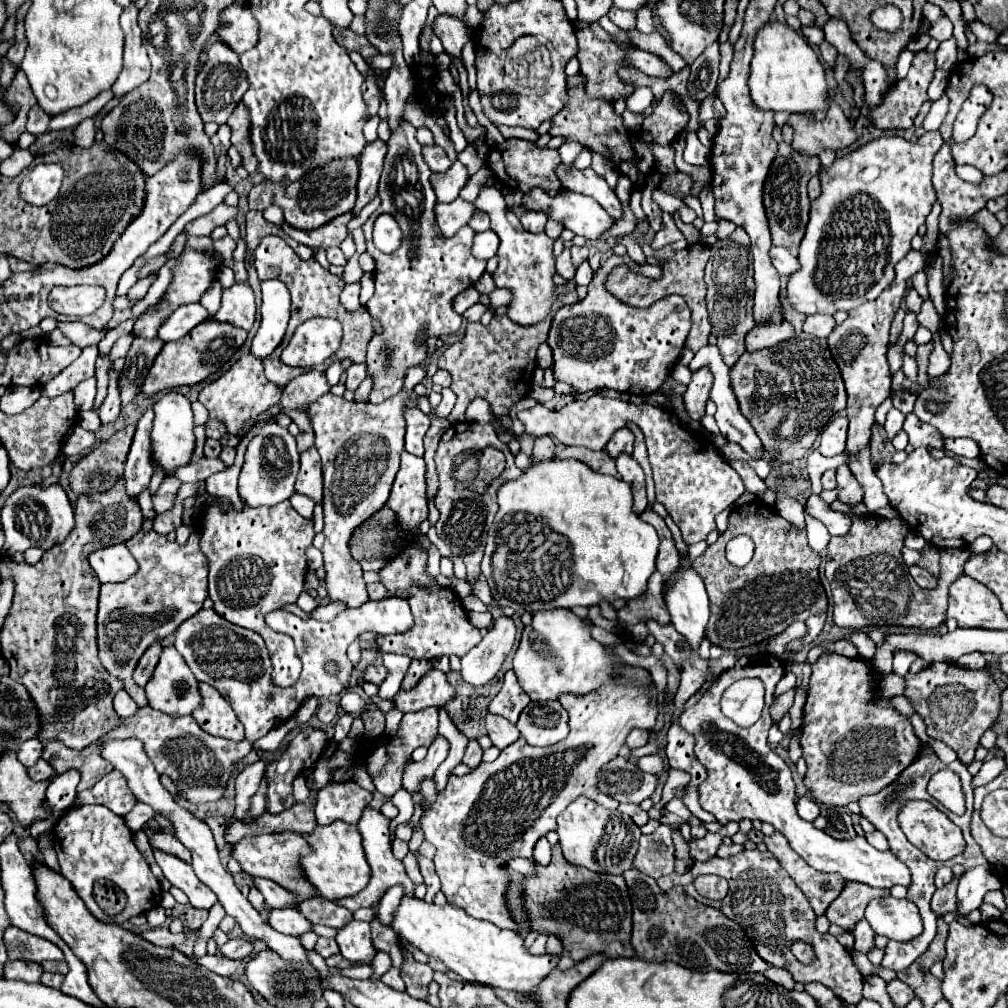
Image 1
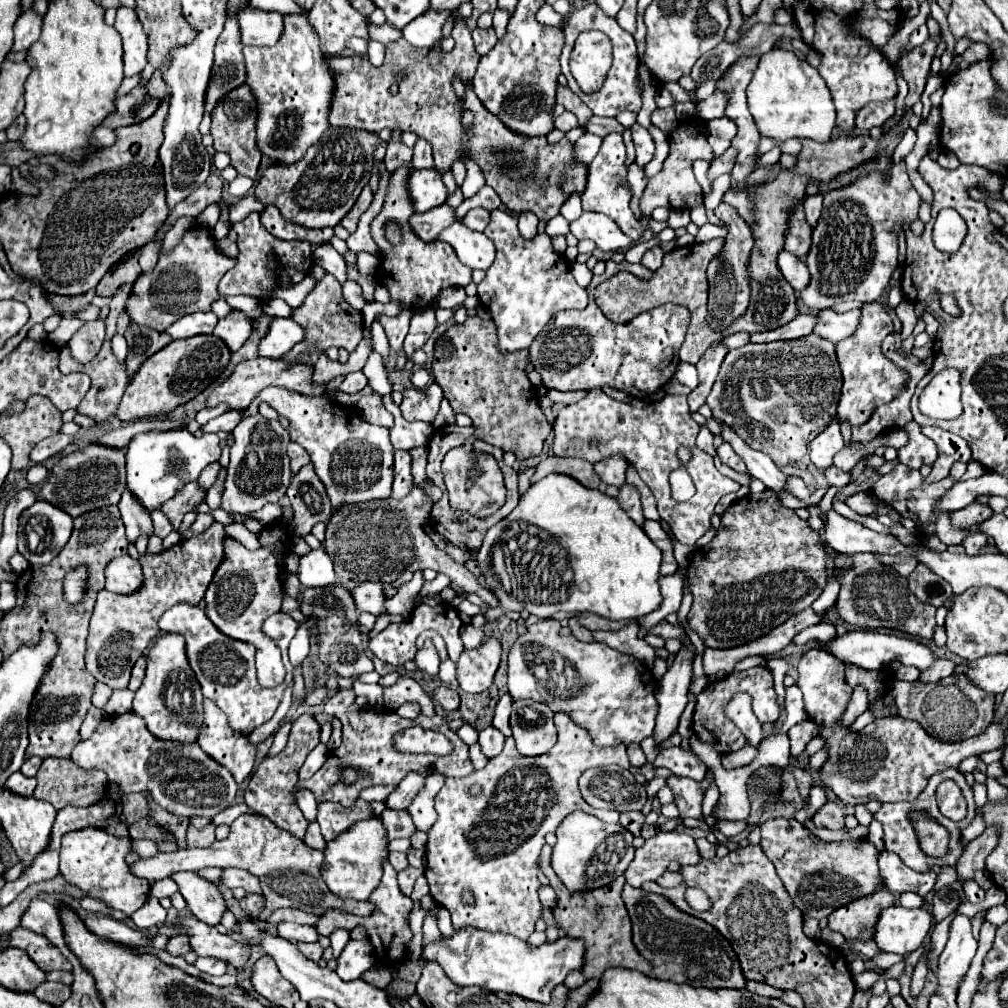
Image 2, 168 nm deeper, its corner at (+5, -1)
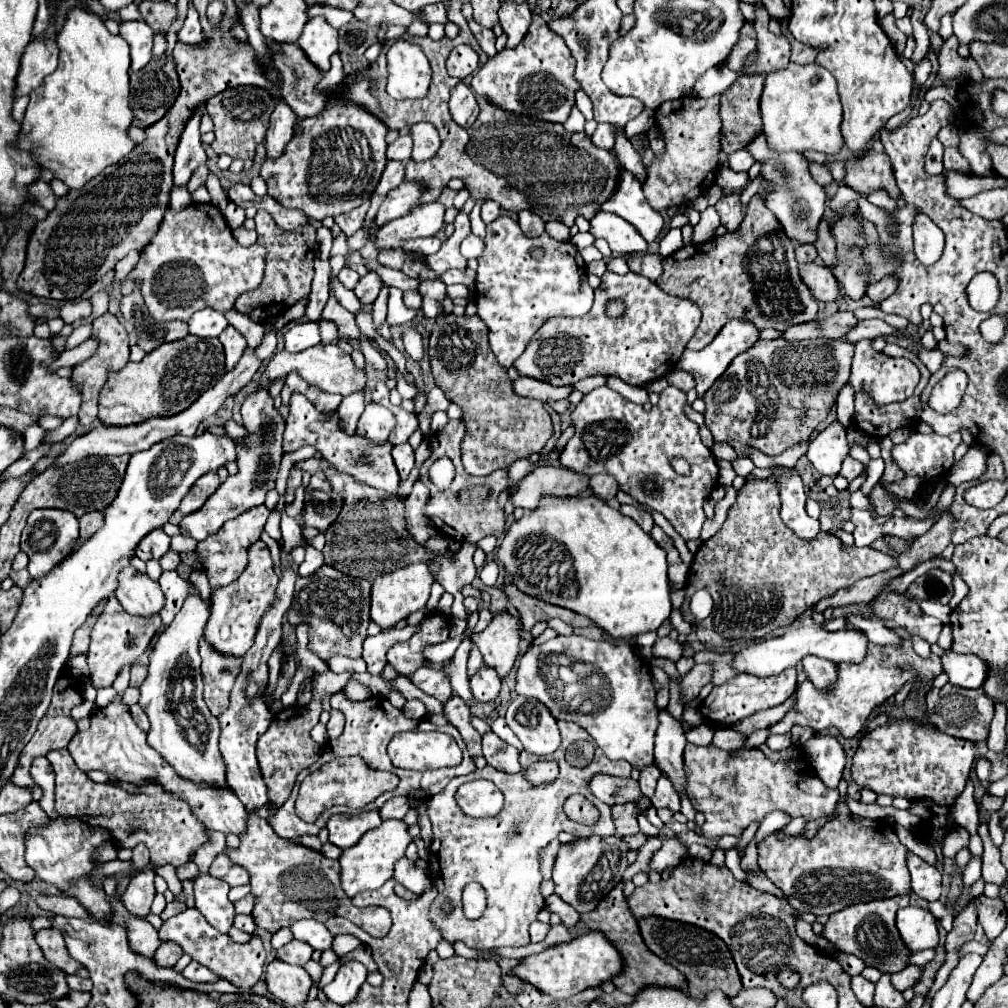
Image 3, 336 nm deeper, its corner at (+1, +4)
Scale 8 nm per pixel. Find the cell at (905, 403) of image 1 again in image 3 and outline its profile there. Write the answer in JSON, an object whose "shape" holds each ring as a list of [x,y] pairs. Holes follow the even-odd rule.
{"shape":[[[888,343],[884,347],[886,355],[900,355],[910,359],[920,371],[920,381],[916,386],[914,395],[902,403],[894,403],[894,405],[884,405],[884,407],[876,407],[870,397],[862,397],[862,393],[856,395],[856,427],[864,433],[872,433],[874,437],[878,437],[880,433],[890,433],[898,427],[910,427],[916,425],[920,419],[920,393],[926,387],[928,379],[930,379],[930,371],[926,369],[926,365],[918,359],[918,355],[914,351],[902,349],[896,343]]]}

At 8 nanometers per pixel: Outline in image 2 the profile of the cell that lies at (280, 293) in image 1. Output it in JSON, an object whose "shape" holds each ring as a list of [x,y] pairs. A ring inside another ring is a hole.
{"shape":[[[274,318],[268,336],[260,342],[258,354],[266,358],[282,358],[302,340],[304,340],[302,326],[298,326],[294,320]]]}

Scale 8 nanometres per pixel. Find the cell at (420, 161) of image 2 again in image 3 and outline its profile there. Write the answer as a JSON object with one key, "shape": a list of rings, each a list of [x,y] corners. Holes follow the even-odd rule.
{"shape":[[[416,123],[410,127],[410,135],[414,139],[414,151],[412,151],[412,161],[426,161],[436,155],[440,147],[440,137],[434,125],[430,123]]]}

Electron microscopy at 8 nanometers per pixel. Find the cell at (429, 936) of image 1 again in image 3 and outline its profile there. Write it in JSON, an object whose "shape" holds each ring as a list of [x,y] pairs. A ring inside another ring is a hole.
{"shape":[[[590,931],[586,935],[574,937],[568,943],[552,945],[540,953],[522,957],[518,965],[512,969],[512,975],[528,981],[538,991],[550,995],[552,999],[566,999],[586,987],[600,985],[602,981],[612,979],[616,973],[622,971],[622,957],[620,953],[604,941],[604,935],[598,931]]]}

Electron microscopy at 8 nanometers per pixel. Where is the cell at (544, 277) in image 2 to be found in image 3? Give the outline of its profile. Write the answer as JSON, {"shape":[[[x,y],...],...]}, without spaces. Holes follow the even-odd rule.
{"shape":[[[500,215],[486,225],[484,241],[486,253],[478,259],[474,301],[478,305],[478,315],[490,329],[490,349],[494,351],[498,363],[512,367],[546,319],[556,315],[578,317],[588,313],[594,289],[588,285],[584,259],[572,243],[554,241],[548,233],[530,239],[522,233],[518,221],[508,215]],[[530,245],[542,245],[550,251],[550,255],[532,259],[528,255]]]}

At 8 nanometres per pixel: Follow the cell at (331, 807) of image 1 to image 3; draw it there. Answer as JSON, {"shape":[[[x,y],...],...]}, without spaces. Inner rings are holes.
{"shape":[[[366,811],[366,815],[332,815],[328,819],[328,833],[330,833],[330,841],[340,847],[346,849],[350,845],[354,845],[362,833],[366,833],[368,829],[374,829],[382,823],[380,811]]]}

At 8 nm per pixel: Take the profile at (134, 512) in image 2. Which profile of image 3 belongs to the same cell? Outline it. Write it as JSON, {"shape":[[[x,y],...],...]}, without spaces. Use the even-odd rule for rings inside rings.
{"shape":[[[154,529],[136,545],[136,555],[142,561],[160,559],[168,549],[170,549],[170,537],[162,529]]]}

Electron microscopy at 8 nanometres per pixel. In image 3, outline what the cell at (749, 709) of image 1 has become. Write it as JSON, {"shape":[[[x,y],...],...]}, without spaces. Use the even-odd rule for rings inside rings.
{"shape":[[[904,639],[904,645],[900,649],[896,647],[880,647],[876,643],[870,643],[870,653],[866,661],[852,665],[852,663],[838,663],[838,685],[834,685],[832,691],[820,693],[814,689],[810,681],[804,681],[798,685],[798,697],[792,705],[792,709],[774,725],[768,725],[766,729],[770,733],[790,733],[792,725],[810,725],[816,731],[824,731],[830,725],[836,727],[844,737],[856,737],[862,727],[866,725],[866,719],[870,715],[870,709],[884,703],[888,697],[898,693],[902,685],[916,677],[916,679],[934,679],[942,673],[940,657],[932,655],[928,659],[922,659],[914,653],[912,641]]]}

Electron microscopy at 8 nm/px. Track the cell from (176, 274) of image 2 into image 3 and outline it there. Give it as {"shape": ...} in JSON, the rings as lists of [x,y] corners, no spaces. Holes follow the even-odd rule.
{"shape":[[[192,203],[180,213],[166,211],[160,231],[144,247],[136,269],[120,289],[132,293],[136,279],[140,279],[140,293],[150,315],[158,321],[188,321],[194,311],[206,307],[224,313],[240,293],[258,287],[264,273],[264,255],[266,251],[260,245],[240,247],[236,243],[218,207]]]}

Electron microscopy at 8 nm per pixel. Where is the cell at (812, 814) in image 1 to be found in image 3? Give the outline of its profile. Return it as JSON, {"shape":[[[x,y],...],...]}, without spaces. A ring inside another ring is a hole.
{"shape":[[[816,735],[802,747],[808,763],[816,769],[822,783],[828,789],[836,789],[842,779],[842,769],[846,765],[846,757],[840,743],[830,735]]]}

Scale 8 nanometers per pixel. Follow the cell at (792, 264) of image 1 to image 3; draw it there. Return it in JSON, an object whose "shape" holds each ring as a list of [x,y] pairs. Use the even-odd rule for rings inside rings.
{"shape":[[[800,263],[800,277],[818,301],[834,301],[840,295],[838,281],[828,267],[818,263]]]}

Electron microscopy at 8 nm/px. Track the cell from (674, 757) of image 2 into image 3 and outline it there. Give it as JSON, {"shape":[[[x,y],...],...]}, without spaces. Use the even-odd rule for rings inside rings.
{"shape":[[[688,743],[684,749],[684,771],[688,787],[696,785],[696,791],[688,791],[688,797],[696,811],[706,815],[702,835],[708,839],[720,839],[722,835],[740,837],[752,821],[762,821],[774,809],[786,811],[792,817],[802,815],[808,821],[826,817],[838,801],[838,789],[826,789],[804,757],[788,763],[772,763],[760,749],[746,749],[730,757],[714,745],[698,747]]]}

